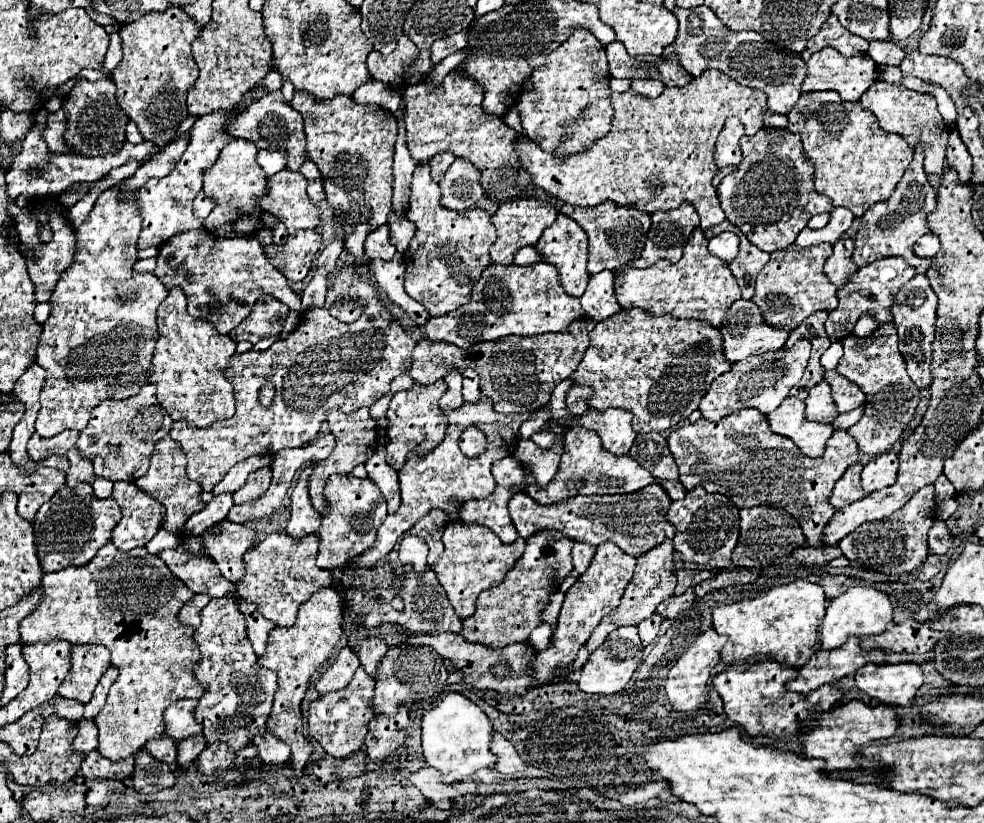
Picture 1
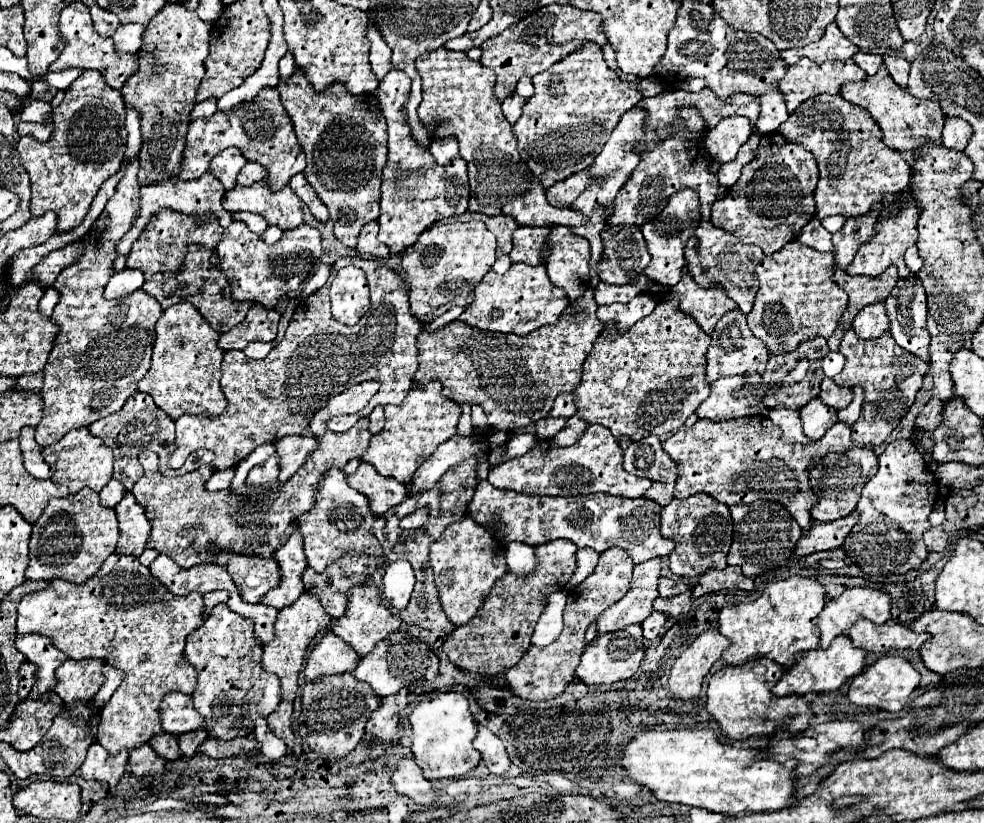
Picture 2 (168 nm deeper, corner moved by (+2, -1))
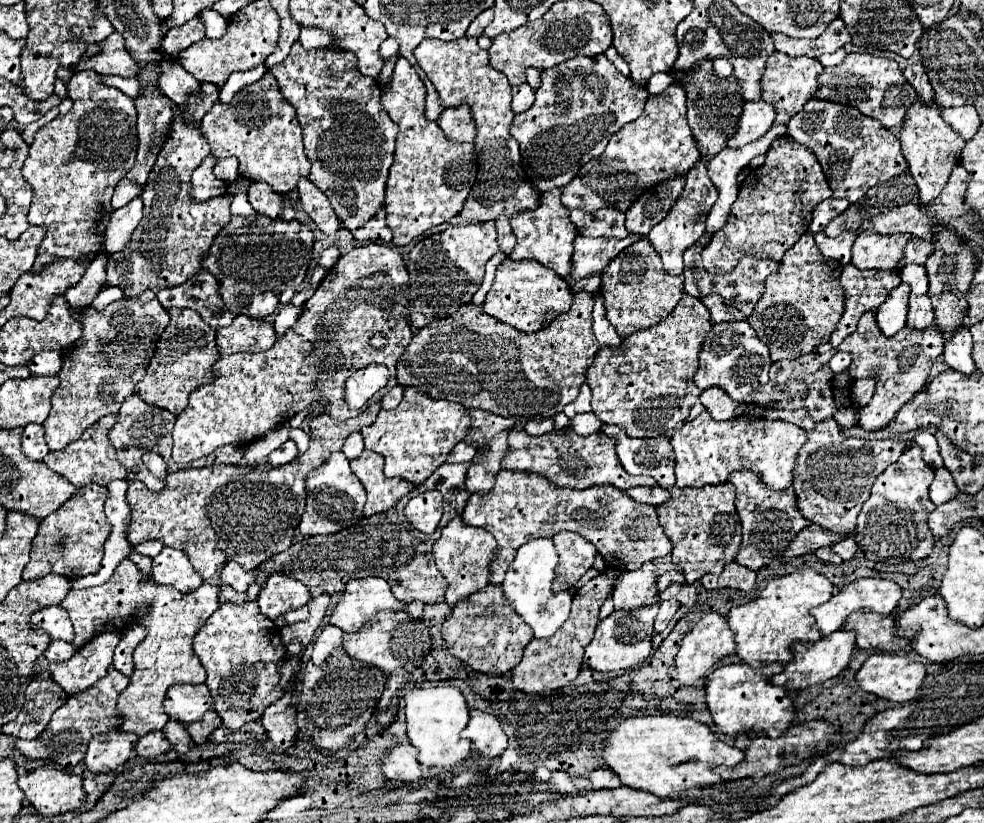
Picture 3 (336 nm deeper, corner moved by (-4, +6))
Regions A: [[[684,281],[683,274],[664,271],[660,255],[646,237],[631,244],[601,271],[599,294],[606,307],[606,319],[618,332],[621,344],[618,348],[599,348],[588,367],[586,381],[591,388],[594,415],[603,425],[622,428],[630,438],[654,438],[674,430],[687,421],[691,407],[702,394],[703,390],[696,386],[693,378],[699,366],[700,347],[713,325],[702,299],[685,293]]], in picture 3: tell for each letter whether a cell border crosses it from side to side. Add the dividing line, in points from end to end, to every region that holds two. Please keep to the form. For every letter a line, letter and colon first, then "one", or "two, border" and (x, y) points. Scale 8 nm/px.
A: two, border (684, 292), (667, 316), (650, 327), (632, 333), (621, 341)

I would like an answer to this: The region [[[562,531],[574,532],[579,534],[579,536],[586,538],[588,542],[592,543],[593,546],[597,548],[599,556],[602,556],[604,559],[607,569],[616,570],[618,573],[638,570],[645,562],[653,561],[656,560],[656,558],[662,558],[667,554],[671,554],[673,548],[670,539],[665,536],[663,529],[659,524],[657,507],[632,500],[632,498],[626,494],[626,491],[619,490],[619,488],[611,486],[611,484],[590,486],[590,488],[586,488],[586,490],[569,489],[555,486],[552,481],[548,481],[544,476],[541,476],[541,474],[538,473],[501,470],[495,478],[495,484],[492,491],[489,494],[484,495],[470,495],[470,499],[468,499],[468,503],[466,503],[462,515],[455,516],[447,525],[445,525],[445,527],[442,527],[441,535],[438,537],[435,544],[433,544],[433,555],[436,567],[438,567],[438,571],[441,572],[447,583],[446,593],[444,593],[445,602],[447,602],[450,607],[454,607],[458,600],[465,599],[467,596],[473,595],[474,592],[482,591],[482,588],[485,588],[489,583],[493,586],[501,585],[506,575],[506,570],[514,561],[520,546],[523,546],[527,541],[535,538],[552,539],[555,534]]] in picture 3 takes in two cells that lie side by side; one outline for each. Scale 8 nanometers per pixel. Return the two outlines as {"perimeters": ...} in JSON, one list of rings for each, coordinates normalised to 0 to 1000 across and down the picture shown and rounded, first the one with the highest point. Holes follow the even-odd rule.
{"perimeters":[[[[509,571],[503,581],[502,593],[497,600],[478,601],[470,622],[472,637],[491,642],[504,655],[505,673],[498,685],[497,708],[509,711],[514,693],[522,682],[526,666],[544,654],[559,654],[571,645],[579,645],[602,660],[609,676],[615,682],[617,691],[629,695],[648,693],[655,683],[676,677],[683,672],[683,660],[676,651],[669,633],[668,616],[642,608],[636,597],[621,588],[600,591],[596,595],[586,595],[564,591],[547,575]]],[[[468,626],[462,627],[448,643],[448,650],[440,661],[440,674],[443,689],[453,704],[452,731],[461,738],[465,729],[490,718],[497,710],[498,685],[505,673],[505,660],[502,651],[491,644],[472,637]]]]}

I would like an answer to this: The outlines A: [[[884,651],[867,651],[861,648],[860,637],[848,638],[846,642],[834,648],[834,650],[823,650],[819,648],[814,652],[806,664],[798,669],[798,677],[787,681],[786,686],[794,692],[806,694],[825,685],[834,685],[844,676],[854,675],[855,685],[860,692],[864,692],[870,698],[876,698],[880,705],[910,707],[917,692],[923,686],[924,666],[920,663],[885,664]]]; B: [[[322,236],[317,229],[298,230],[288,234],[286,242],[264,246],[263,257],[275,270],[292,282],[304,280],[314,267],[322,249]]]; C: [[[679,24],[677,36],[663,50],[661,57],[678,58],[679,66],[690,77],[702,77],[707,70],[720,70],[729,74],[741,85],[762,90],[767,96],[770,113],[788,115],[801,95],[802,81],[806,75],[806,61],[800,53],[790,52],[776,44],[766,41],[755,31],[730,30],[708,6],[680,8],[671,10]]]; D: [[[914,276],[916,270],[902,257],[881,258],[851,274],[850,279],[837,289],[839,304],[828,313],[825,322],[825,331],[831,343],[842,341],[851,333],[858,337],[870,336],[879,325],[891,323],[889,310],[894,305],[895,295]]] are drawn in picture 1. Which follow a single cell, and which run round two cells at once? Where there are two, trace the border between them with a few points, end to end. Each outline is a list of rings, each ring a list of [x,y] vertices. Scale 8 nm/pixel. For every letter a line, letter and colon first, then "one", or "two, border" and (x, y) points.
A: two, border (883, 663), (864, 663), (854, 675)
B: one
C: one
D: two, border (879, 324), (873, 315), (866, 310), (855, 322), (853, 332)

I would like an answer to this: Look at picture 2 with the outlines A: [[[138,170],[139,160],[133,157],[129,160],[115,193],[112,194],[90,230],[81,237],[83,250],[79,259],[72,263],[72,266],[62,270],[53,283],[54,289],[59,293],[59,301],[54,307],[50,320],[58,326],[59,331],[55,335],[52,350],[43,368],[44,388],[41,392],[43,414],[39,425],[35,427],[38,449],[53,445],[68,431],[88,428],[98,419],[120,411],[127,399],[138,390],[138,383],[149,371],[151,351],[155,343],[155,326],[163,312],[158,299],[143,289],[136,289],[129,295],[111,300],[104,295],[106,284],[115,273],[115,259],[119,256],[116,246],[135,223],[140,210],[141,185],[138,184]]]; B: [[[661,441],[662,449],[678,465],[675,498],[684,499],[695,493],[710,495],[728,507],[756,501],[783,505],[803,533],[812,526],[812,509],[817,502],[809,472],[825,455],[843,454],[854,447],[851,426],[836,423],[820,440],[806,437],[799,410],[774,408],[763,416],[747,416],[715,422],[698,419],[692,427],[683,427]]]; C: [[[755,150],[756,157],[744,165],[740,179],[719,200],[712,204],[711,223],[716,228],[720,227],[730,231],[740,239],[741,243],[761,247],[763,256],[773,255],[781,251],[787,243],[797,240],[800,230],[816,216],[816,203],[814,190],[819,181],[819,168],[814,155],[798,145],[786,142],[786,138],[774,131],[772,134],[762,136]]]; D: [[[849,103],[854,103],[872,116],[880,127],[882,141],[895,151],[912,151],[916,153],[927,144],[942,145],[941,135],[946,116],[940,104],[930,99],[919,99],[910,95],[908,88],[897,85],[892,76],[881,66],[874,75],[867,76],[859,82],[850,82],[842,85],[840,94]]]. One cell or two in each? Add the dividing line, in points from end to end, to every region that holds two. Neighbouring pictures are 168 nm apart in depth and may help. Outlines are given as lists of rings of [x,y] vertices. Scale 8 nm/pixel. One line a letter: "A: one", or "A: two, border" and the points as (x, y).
A: one
B: two, border (766, 415), (780, 430), (780, 437), (785, 442), (802, 444), (812, 442)
C: one
D: one

